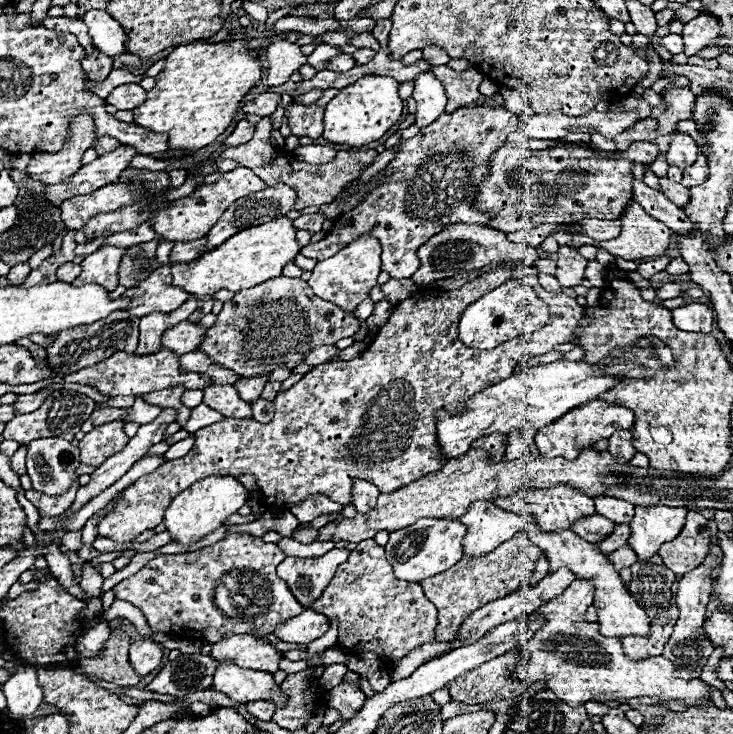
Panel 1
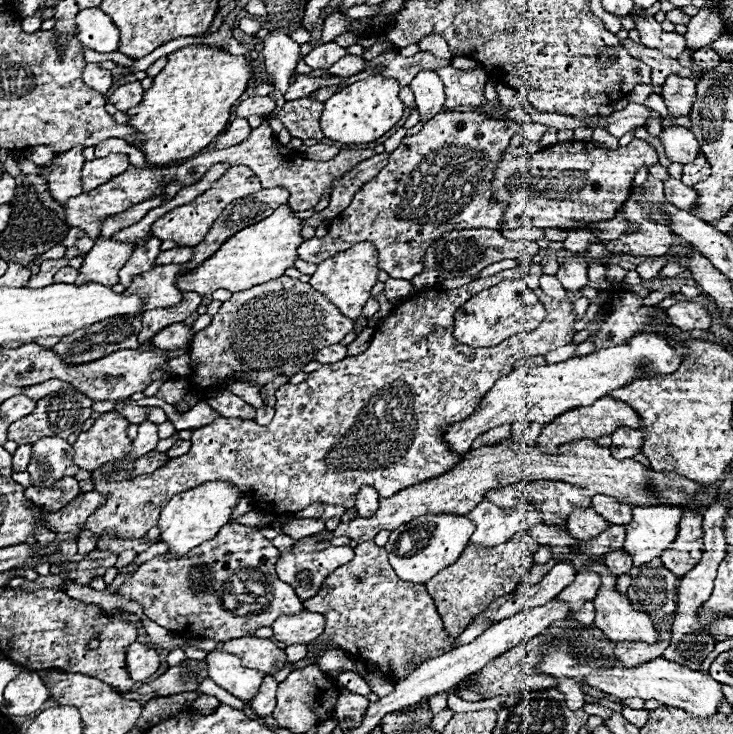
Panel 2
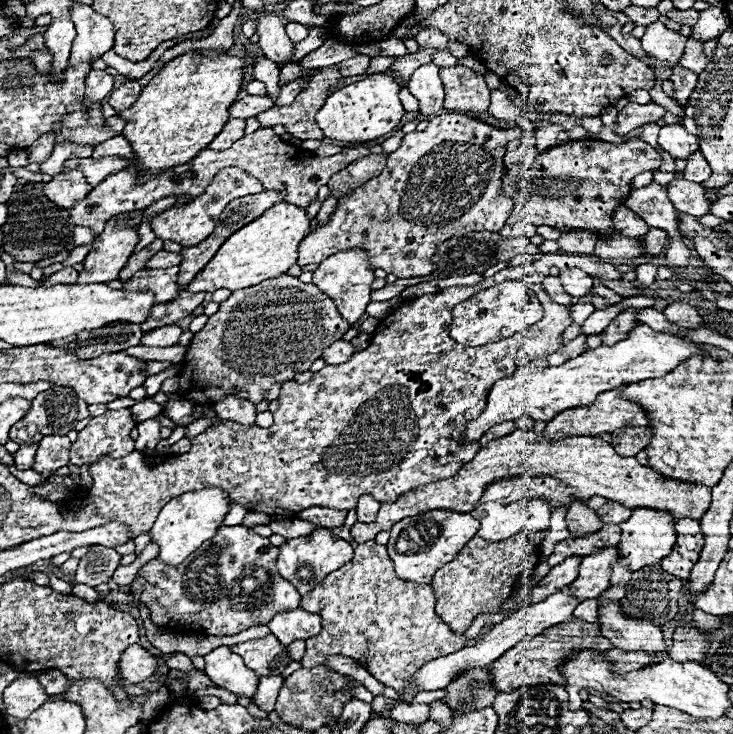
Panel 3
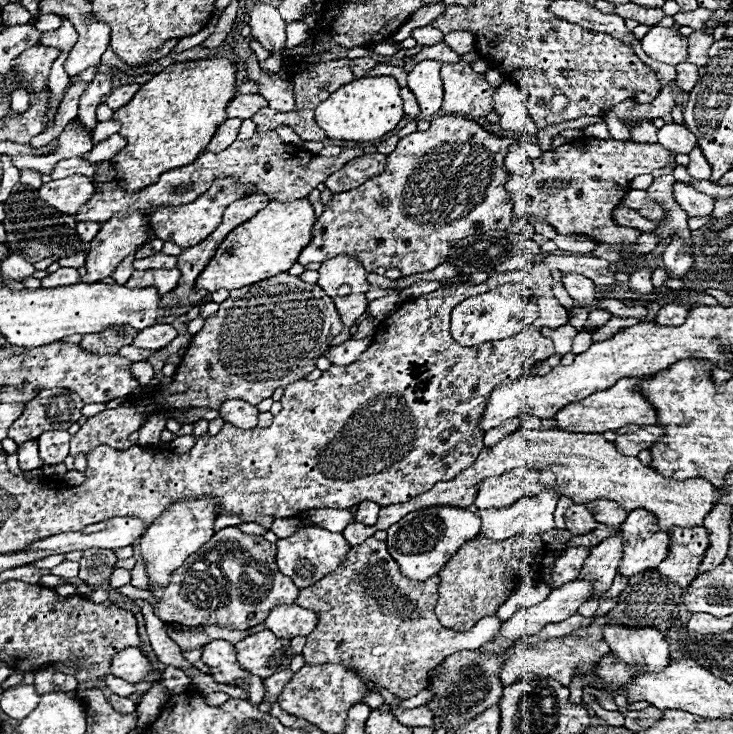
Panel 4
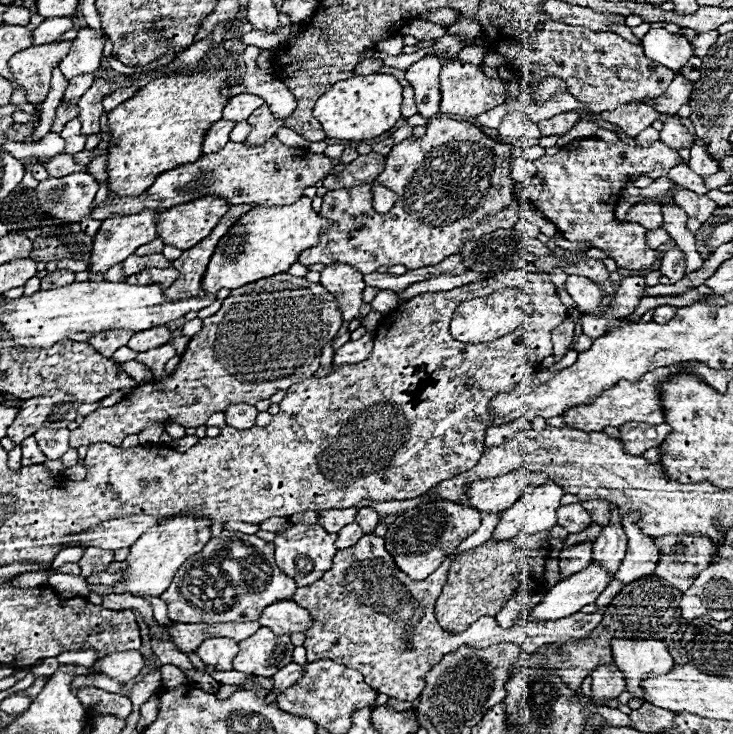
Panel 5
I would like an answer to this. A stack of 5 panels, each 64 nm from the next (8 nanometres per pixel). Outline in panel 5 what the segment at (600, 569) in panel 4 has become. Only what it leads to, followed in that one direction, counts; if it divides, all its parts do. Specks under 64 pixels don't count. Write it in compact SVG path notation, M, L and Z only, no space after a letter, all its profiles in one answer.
M614 506L610 524L604 526L600 538L594 542L594 548L592 548L594 550L592 564L604 566L610 576L614 576L614 572L618 570L618 566L626 554L626 534L620 524L620 518L622 518L622 514Z

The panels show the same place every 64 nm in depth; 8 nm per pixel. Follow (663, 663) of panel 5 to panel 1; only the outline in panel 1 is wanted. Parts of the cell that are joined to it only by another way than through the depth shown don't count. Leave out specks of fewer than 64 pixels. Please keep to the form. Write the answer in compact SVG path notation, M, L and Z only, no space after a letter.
M570 530L554 532L554 534L538 532L534 542L542 550L542 554L548 558L548 564L550 564L548 574L552 574L552 570L558 570L560 566L568 566L568 570L572 570L572 574L576 578L588 578L594 582L594 606L598 610L598 624L600 624L600 630L604 632L604 636L624 638L624 636L632 636L632 634L648 634L650 620L648 620L646 612L628 594L628 588L620 580L612 562L608 560L608 556L604 552L600 552L600 548L596 544L586 542L584 538L580 538L578 534L574 534Z

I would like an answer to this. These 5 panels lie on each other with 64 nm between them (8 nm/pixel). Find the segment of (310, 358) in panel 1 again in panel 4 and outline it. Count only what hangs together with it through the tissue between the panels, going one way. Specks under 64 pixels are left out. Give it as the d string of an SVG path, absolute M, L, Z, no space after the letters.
M368 336L368 338L362 338L362 340L350 338L350 340L346 340L346 342L338 344L338 346L330 346L328 352L326 352L326 358L328 358L332 364L336 364L336 366L344 366L344 364L348 364L348 362L358 360L358 356L370 346L370 342L372 342L370 336Z

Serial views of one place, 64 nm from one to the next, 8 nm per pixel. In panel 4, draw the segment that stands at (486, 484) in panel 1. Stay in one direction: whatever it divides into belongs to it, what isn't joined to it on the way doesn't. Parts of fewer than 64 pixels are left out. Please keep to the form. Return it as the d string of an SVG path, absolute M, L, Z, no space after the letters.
M520 428L508 438L502 438L498 444L484 448L474 466L462 470L456 478L448 482L436 482L432 490L410 498L404 504L384 506L380 510L376 526L364 526L360 522L352 522L342 532L350 546L358 546L364 538L374 536L376 530L388 530L388 526L396 524L404 514L412 510L428 508L428 506L456 506L456 508L470 508L478 494L478 484L490 476L500 476L512 472L516 468L530 468L530 470L550 470L556 474L556 480L570 490L570 498L580 504L588 504L596 498L608 498L624 506L628 512L636 508L646 508L658 516L658 524L662 530L670 530L674 526L702 526L702 520L708 516L716 502L716 488L702 478L696 480L672 480L658 474L654 468L644 466L636 456L624 456L616 452L614 442L606 442L602 434L584 434L584 432L566 432L566 430L526 430Z

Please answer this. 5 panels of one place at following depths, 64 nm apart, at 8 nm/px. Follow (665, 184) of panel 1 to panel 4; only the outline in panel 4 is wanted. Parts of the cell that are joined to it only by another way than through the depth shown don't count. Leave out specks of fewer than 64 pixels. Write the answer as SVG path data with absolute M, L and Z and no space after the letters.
M676 182L672 186L674 192L674 200L678 202L678 206L688 214L688 216L710 216L712 208L714 208L714 198L706 196L702 192L698 192L696 188L692 188L690 184L684 182Z

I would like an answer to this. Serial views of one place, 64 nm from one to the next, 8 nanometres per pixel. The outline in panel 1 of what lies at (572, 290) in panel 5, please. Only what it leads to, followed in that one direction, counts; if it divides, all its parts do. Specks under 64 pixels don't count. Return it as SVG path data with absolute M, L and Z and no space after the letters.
M560 246L556 264L558 264L558 268L556 268L554 276L558 278L558 282L564 288L572 288L572 286L582 284L582 280L584 280L584 268L586 268L588 260L582 258L576 248Z

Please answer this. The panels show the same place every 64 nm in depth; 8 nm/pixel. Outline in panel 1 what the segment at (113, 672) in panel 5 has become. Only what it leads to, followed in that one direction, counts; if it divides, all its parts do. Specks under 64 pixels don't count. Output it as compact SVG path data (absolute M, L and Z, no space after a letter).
M136 640L130 644L130 662L140 676L146 676L158 668L162 658L164 648L154 640Z

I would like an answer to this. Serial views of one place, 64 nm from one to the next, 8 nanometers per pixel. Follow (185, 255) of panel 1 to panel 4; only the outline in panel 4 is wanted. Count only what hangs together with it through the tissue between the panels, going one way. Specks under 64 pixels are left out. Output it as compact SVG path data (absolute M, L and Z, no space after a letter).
M154 254L144 260L134 260L134 270L164 269L170 270L176 266L176 256L168 254Z

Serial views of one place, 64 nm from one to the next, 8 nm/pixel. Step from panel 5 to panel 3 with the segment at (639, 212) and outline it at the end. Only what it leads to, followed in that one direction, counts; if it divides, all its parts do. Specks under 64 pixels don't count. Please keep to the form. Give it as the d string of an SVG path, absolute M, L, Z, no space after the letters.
M620 206L616 210L616 216L612 220L612 226L622 236L628 236L628 238L638 238L638 236L644 236L648 232L648 224L642 218L638 218L632 210L628 210L626 206Z

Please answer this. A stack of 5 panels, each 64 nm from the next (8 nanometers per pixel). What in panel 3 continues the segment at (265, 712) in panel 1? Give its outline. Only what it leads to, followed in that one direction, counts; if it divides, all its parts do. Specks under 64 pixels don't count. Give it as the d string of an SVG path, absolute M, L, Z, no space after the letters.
M262 676L260 678L260 684L258 684L258 690L254 694L254 702L260 710L264 712L272 712L274 710L274 704L276 704L276 698L278 698L278 690L282 686L284 678L280 676Z

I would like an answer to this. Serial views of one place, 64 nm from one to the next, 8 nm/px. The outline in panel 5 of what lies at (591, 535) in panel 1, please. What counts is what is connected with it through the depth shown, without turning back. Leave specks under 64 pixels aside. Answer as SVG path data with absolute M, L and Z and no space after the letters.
M568 504L558 508L556 512L558 516L558 524L562 528L566 528L568 532L576 532L576 530L586 530L592 524L590 514L582 508L582 504Z

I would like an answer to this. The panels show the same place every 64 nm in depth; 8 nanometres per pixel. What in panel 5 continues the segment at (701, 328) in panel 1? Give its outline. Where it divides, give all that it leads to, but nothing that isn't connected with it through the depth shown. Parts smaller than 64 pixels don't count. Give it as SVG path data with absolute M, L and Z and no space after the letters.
M658 306L654 308L654 322L668 322L676 316L676 306Z

